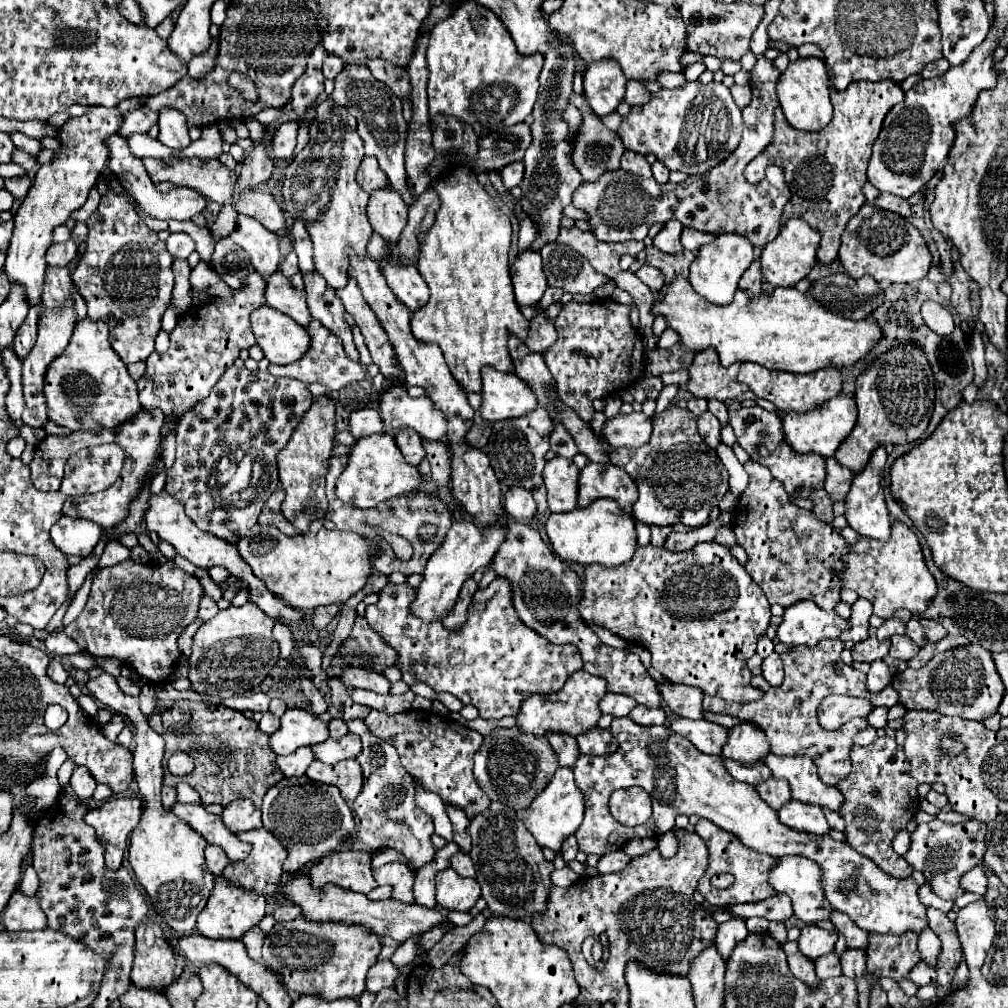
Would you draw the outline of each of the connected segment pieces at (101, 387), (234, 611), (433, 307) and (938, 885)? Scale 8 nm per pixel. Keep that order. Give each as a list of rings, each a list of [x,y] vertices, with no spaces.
[[[80,321],[62,353],[46,373],[44,393],[50,407],[50,421],[68,431],[116,429],[140,409],[136,381],[108,341],[108,325],[102,321]]]
[[[246,603],[242,607],[230,605],[228,609],[220,611],[214,619],[202,623],[192,639],[192,655],[190,655],[190,671],[188,671],[192,689],[208,695],[234,697],[234,695],[244,695],[246,691],[258,687],[278,661],[278,643],[272,637],[272,627],[274,627],[274,619],[266,617],[266,613],[262,613],[254,603]]]
[[[452,155],[456,165],[450,169],[446,179],[438,179],[434,189],[440,195],[442,209],[438,211],[436,223],[424,235],[420,235],[420,257],[418,257],[418,271],[426,285],[430,287],[430,301],[426,309],[418,309],[412,313],[412,335],[422,343],[436,343],[446,363],[462,385],[466,393],[482,393],[482,367],[494,367],[502,373],[512,373],[512,357],[508,353],[508,337],[516,335],[520,341],[526,339],[530,323],[520,313],[520,307],[514,301],[510,269],[508,269],[508,249],[510,249],[510,217],[498,207],[496,199],[492,199],[478,179],[460,163],[460,155]]]
[[[930,821],[930,823],[920,823],[916,831],[912,833],[912,845],[906,851],[904,859],[914,871],[922,871],[926,881],[930,883],[932,891],[946,899],[954,901],[962,893],[966,893],[960,885],[960,879],[966,871],[982,863],[986,845],[984,845],[984,835],[986,835],[986,823],[980,821],[968,821],[968,823],[944,823],[944,821]]]

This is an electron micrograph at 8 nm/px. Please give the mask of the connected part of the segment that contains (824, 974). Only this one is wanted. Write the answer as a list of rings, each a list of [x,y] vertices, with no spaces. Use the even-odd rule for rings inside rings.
[[[836,953],[818,957],[818,959],[814,961],[814,965],[816,965],[816,973],[818,973],[820,979],[830,979],[830,977],[840,977],[840,975],[842,975],[840,957],[838,957]]]

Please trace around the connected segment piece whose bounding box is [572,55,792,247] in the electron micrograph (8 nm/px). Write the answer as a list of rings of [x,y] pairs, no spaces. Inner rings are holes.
[[[758,55],[756,67],[752,69],[752,101],[742,109],[744,113],[744,133],[740,147],[722,165],[710,169],[702,177],[688,177],[684,183],[656,183],[654,179],[636,177],[622,169],[606,171],[592,183],[582,183],[572,197],[572,205],[584,209],[590,215],[592,233],[600,241],[616,243],[636,239],[642,241],[648,235],[650,225],[660,221],[678,219],[684,227],[698,229],[704,233],[738,233],[746,237],[754,247],[764,247],[780,233],[780,219],[784,205],[790,201],[792,193],[784,181],[782,167],[766,167],[766,179],[758,185],[750,185],[744,179],[746,163],[762,153],[774,139],[774,109],[780,105],[776,95],[780,71],[770,59]]]

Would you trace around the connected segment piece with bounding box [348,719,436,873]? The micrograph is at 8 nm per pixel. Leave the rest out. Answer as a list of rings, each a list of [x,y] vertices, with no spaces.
[[[354,719],[348,723],[348,729],[352,733],[358,733],[362,739],[362,751],[358,753],[356,761],[360,763],[362,775],[364,775],[362,791],[356,797],[356,801],[352,803],[352,809],[356,811],[356,815],[360,819],[360,827],[356,831],[352,847],[358,851],[370,851],[370,853],[386,849],[386,847],[394,847],[406,855],[408,863],[414,867],[414,873],[418,873],[418,869],[422,869],[426,863],[434,861],[436,849],[430,841],[430,837],[434,833],[432,817],[428,813],[424,813],[414,801],[416,783],[406,773],[406,769],[402,769],[400,757],[398,757],[398,751],[394,749],[394,745],[390,745],[386,741],[378,741],[366,729],[364,721]]]

